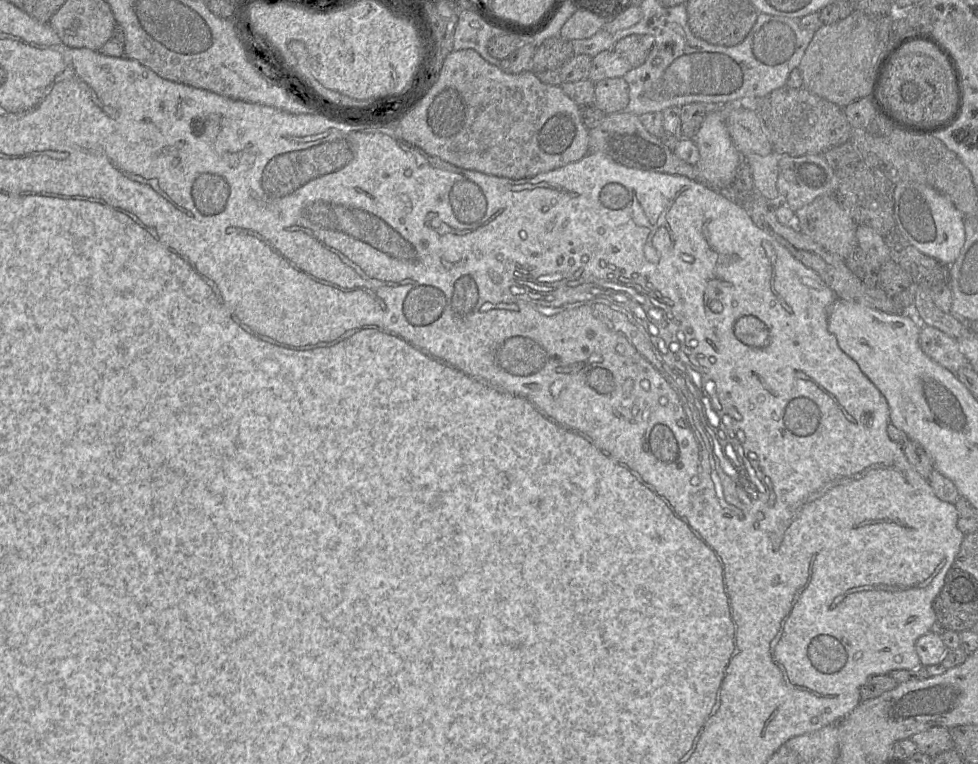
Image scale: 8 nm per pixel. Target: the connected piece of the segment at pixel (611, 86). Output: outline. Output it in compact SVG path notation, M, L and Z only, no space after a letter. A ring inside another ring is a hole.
M623 77L607 78L595 83L594 105L605 114L626 110L629 86Z

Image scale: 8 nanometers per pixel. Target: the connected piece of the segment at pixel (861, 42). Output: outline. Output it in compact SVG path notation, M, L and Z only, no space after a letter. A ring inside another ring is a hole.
M853 11L846 18L821 25L807 46L798 66L802 74L802 88L841 108L869 97L878 66L888 49L889 32L893 19L870 17Z

